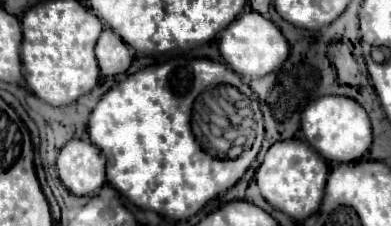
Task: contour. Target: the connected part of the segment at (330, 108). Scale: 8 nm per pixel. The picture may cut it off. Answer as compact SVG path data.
M326 95L311 101L302 115L302 133L306 141L316 147L316 151L320 151L326 161L332 163L356 161L368 151L372 143L372 125L368 113L358 101L340 95Z

